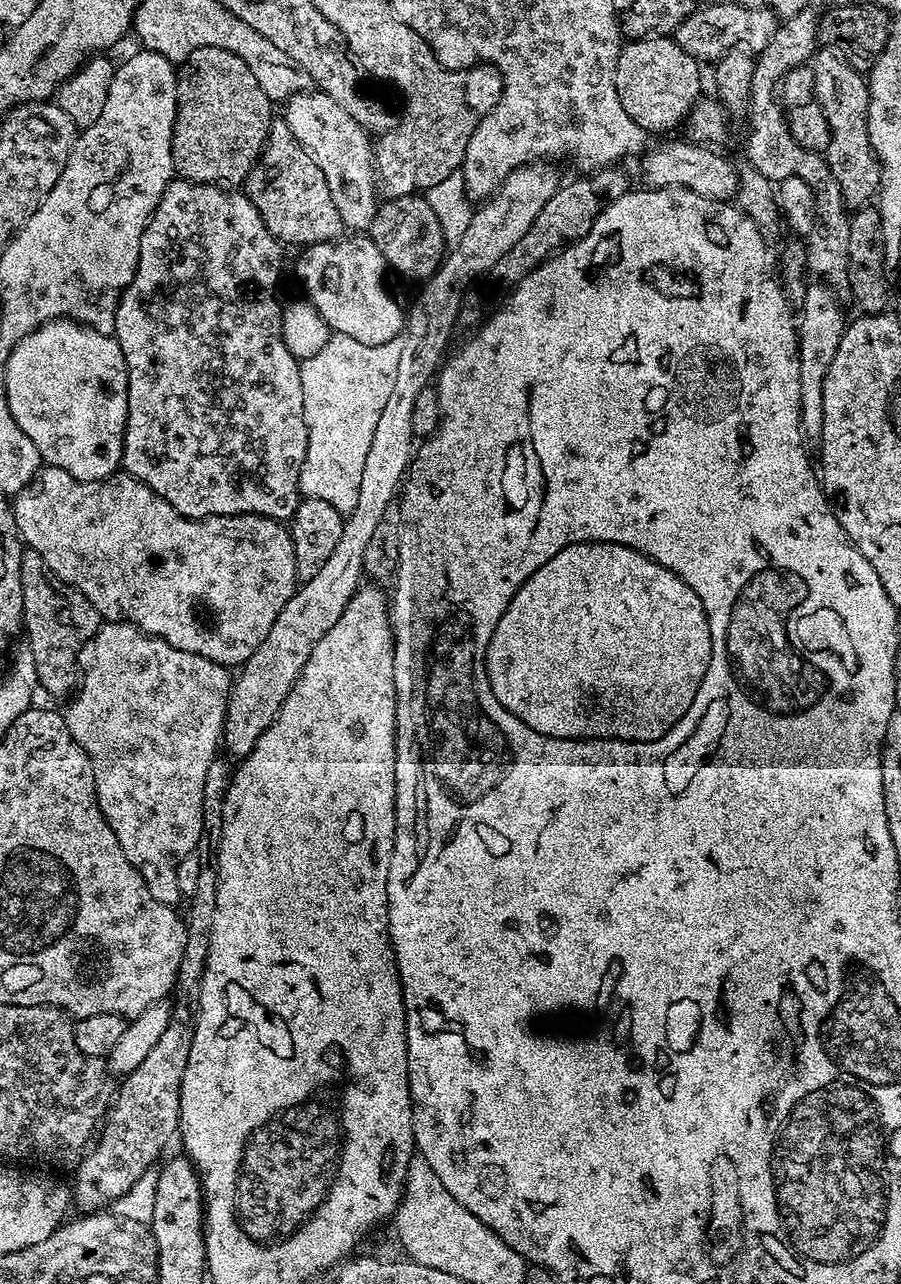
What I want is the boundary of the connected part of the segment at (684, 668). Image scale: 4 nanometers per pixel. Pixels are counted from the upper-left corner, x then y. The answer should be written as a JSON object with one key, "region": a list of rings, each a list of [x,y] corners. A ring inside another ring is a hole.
{"region":[[[597,540],[566,546],[562,550],[558,550],[558,554],[554,554],[554,558],[550,558],[550,562],[538,566],[538,570],[534,570],[534,574],[530,574],[530,578],[526,578],[526,582],[514,594],[510,606],[506,606],[502,621],[502,636],[503,632],[504,692],[502,688],[502,699],[504,709],[517,716],[522,722],[526,722],[526,726],[530,726],[530,730],[538,730],[538,734],[546,734],[550,738],[558,738],[559,740],[631,740],[635,742],[662,738],[662,734],[666,734],[670,730],[670,726],[674,726],[674,722],[678,722],[678,718],[682,718],[682,714],[686,714],[686,710],[690,710],[690,702],[694,702],[694,694],[698,694],[698,686],[702,686],[702,678],[706,678],[706,666],[710,666],[710,654],[712,653],[710,622],[706,614],[706,606],[702,606],[702,598],[698,598],[698,594],[694,594],[694,590],[690,590],[690,586],[686,586],[686,582],[682,582],[678,573],[666,570],[666,566],[654,562],[651,556],[644,556],[630,546],[615,544],[614,542],[598,542]]]}

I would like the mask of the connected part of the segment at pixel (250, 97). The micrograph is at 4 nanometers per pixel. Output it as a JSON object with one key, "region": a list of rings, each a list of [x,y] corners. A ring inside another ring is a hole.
{"region":[[[202,46],[202,50],[194,50],[190,58],[186,58],[179,65],[176,74],[176,117],[174,118],[174,130],[172,131],[172,166],[175,175],[181,180],[192,180],[195,184],[215,184],[217,186],[240,186],[244,179],[250,174],[250,170],[260,157],[260,152],[264,149],[264,143],[268,141],[272,128],[272,108],[274,102],[258,86],[258,78],[250,74],[250,66],[238,54],[230,54],[230,50],[222,50],[218,46]]]}

